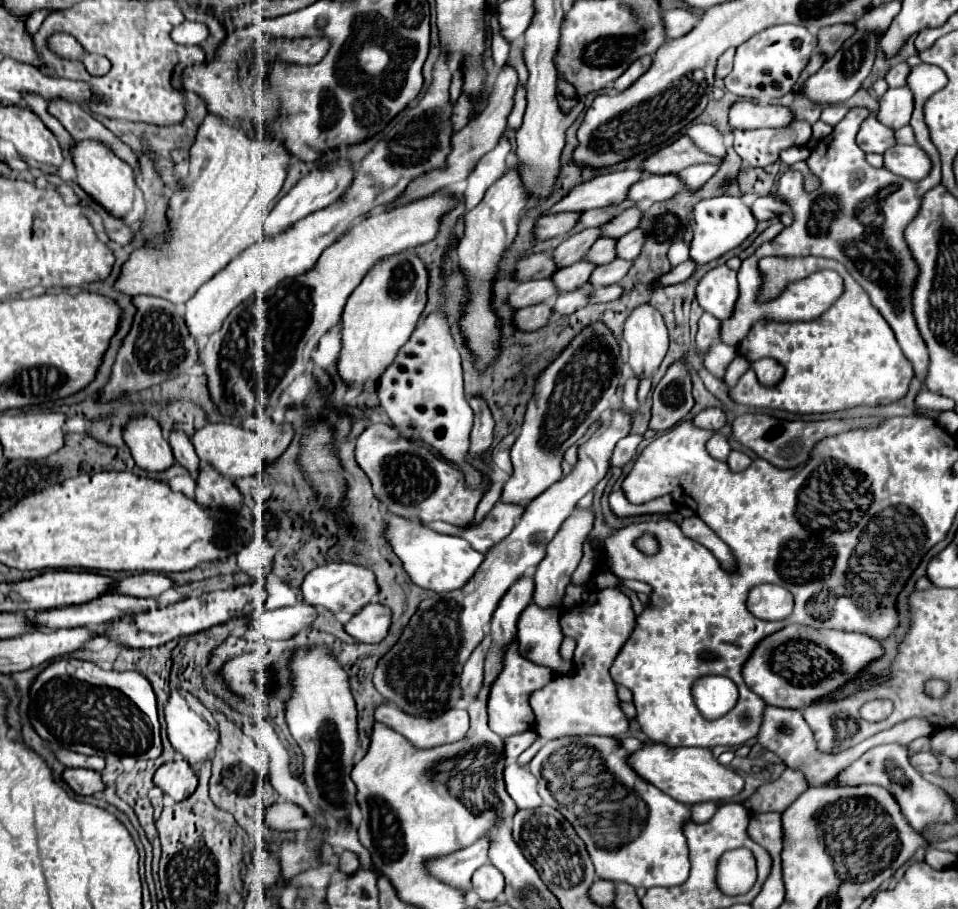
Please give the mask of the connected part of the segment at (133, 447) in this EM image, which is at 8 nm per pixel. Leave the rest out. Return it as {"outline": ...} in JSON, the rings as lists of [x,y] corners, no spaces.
{"outline":[[[151,415],[133,417],[123,427],[123,441],[135,463],[147,471],[163,471],[173,465],[173,453],[161,425]]]}

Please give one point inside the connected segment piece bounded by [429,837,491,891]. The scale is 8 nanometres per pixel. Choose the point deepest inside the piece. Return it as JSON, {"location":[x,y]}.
{"location":[456,869]}

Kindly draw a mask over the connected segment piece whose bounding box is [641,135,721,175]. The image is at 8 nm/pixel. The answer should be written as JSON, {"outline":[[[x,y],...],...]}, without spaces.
{"outline":[[[681,135],[671,145],[649,155],[641,165],[641,171],[651,173],[651,175],[671,175],[671,173],[679,173],[681,169],[687,169],[687,167],[699,165],[699,163],[719,165],[721,159],[699,151],[687,135]]]}

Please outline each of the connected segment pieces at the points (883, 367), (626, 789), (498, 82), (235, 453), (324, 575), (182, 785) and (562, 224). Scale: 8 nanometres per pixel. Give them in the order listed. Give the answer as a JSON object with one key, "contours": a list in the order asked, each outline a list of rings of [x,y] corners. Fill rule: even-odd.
{"contours":[[[[763,257],[759,271],[763,284],[758,300],[776,298],[791,281],[809,277],[813,271],[833,269],[841,275],[845,291],[841,297],[817,319],[803,323],[757,323],[749,335],[739,343],[739,355],[755,363],[763,357],[773,357],[785,367],[785,379],[773,387],[761,387],[755,371],[741,375],[739,383],[729,389],[729,397],[737,405],[755,409],[795,411],[799,415],[837,413],[859,405],[891,405],[909,391],[913,379],[913,365],[903,355],[889,323],[871,305],[869,295],[849,277],[847,269],[825,257]]],[[[563,737],[547,741],[529,763],[539,781],[539,795],[545,805],[561,811],[583,839],[595,873],[601,879],[623,881],[633,887],[673,887],[689,877],[689,849],[683,835],[683,821],[689,819],[689,807],[661,793],[655,785],[643,781],[627,765],[627,751],[611,737]]],[[[505,65],[497,79],[493,81],[491,85],[491,91],[489,91],[489,99],[487,99],[487,107],[481,115],[477,115],[477,119],[469,121],[469,125],[465,125],[455,137],[453,137],[453,151],[449,155],[449,167],[445,169],[437,169],[437,173],[429,173],[429,177],[417,177],[417,181],[413,181],[413,185],[409,185],[409,197],[401,197],[401,201],[393,203],[393,205],[401,205],[405,201],[415,201],[415,197],[425,197],[429,193],[435,193],[437,189],[443,189],[443,187],[449,187],[451,183],[457,183],[457,181],[465,181],[469,177],[469,173],[473,171],[473,167],[477,165],[477,161],[487,153],[491,151],[497,141],[499,141],[499,135],[505,131],[507,127],[507,115],[513,107],[513,95],[515,95],[515,87],[517,87],[517,73],[515,69],[511,69],[509,65]]],[[[209,423],[191,437],[191,443],[203,463],[211,463],[221,475],[230,480],[257,475],[267,465],[267,449],[263,441],[253,431],[247,431],[239,425]]],[[[327,563],[327,565],[321,565],[307,573],[307,577],[303,579],[301,591],[303,591],[303,601],[307,605],[313,605],[317,609],[327,609],[331,613],[347,611],[347,613],[355,615],[377,595],[377,583],[375,583],[373,573],[369,573],[369,569],[365,569],[361,565]]],[[[187,761],[163,763],[155,771],[153,781],[159,789],[163,789],[163,793],[167,793],[175,801],[189,797],[197,787],[197,777]]],[[[557,213],[557,215],[543,215],[535,229],[533,235],[535,239],[551,239],[557,235],[567,233],[569,229],[573,229],[573,225],[577,223],[579,213]]]]}

